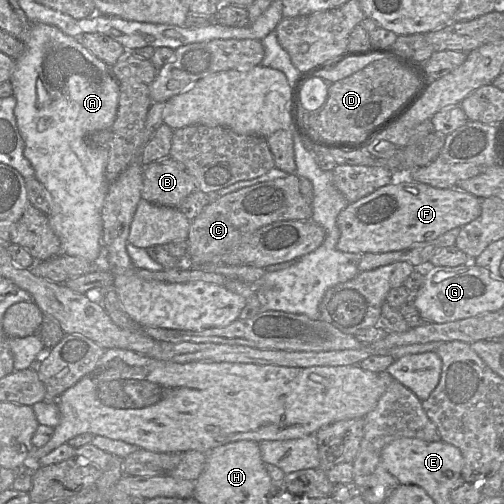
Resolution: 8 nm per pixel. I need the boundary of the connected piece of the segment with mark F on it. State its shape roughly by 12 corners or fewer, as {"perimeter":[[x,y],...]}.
{"perimeter":[[398,176],[349,203],[338,250],[430,242],[481,214],[479,197]]}

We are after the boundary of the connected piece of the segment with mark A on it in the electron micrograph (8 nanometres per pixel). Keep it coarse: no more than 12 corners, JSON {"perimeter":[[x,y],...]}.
{"perimeter":[[32,23],[10,82],[61,253],[94,262],[119,82]]}

